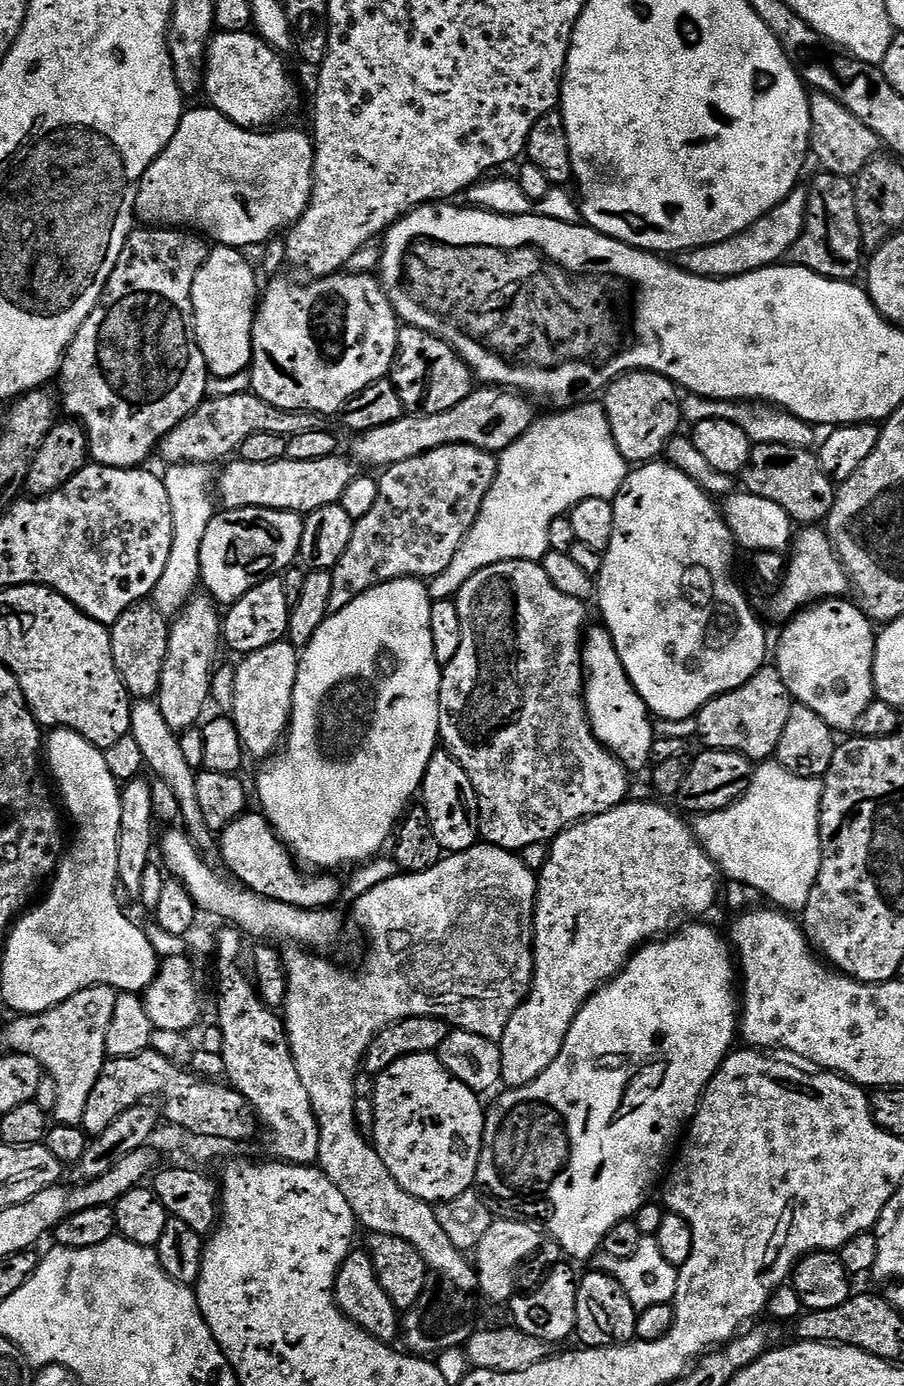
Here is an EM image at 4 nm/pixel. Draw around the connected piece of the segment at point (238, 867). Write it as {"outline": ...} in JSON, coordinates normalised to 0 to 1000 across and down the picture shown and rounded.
{"outline":[[[271,585],[269,589],[254,593],[254,596],[250,596],[247,600],[242,601],[241,612],[242,609],[243,618],[249,623],[247,626],[271,641],[284,644],[287,646],[331,655],[367,655],[376,646],[376,641],[378,644],[377,636],[375,638],[367,633],[371,631],[342,631],[333,628],[319,611],[301,598],[301,594],[287,585]]]}

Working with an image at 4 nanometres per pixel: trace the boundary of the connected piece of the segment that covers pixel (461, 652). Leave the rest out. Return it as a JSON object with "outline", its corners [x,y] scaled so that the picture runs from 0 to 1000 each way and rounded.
{"outline":[[[565,404],[551,405],[529,411],[512,423],[502,431],[507,446],[511,449],[511,464],[507,465],[507,472],[498,478],[490,480],[487,489],[487,534],[490,539],[515,556],[520,564],[527,571],[527,578],[531,579],[531,606],[544,609],[548,612],[559,612],[561,615],[574,615],[582,612],[593,612],[597,608],[610,608],[626,597],[683,583],[697,574],[697,558],[667,537],[659,535],[650,520],[650,513],[646,512],[646,483],[642,478],[644,460],[652,449],[647,434],[631,431],[622,429],[608,417],[604,417],[601,406],[592,404]]]}

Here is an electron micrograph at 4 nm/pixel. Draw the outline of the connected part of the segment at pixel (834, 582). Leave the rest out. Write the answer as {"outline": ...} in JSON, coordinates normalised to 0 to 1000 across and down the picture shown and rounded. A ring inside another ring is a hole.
{"outline":[[[889,380],[879,385],[874,400],[869,404],[867,418],[855,427],[858,428],[850,433],[850,444],[854,447],[863,447],[862,449],[875,447],[890,439],[897,439],[908,433],[927,433],[939,429],[938,413],[920,393],[920,387],[910,380]]]}

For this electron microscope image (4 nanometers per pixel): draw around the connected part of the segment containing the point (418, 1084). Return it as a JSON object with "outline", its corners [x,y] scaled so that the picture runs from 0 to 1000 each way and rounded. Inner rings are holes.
{"outline":[[[472,759],[471,760],[458,760],[445,763],[440,766],[436,766],[426,773],[415,777],[416,790],[414,796],[416,798],[416,813],[414,815],[414,828],[416,832],[423,835],[423,838],[427,841],[427,844],[431,844],[431,847],[436,850],[436,853],[440,853],[440,856],[445,856],[445,859],[452,860],[458,864],[469,866],[472,869],[483,870],[492,869],[497,866],[507,865],[513,861],[517,861],[522,856],[521,854],[528,854],[527,845],[531,843],[531,830],[533,830],[533,824],[535,823],[535,807],[538,799],[531,797],[532,791],[528,789],[521,788],[511,781],[507,781],[507,778],[502,778],[498,775],[498,772],[493,772],[493,769],[489,769],[486,761]]]}

